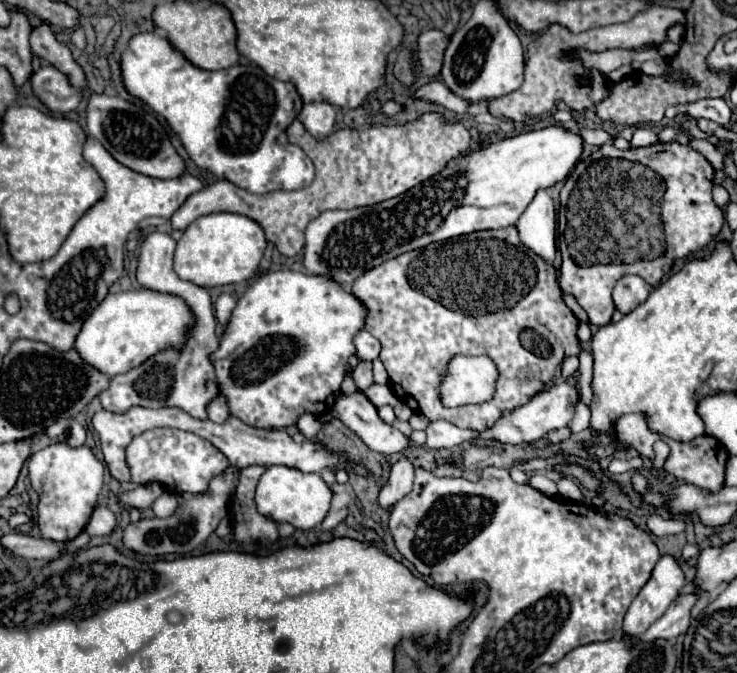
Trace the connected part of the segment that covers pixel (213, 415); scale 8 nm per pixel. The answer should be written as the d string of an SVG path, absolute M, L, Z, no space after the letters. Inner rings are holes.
M217 396L209 408L207 408L209 420L213 420L215 424L223 424L229 418L229 408L227 408L227 400L223 396Z

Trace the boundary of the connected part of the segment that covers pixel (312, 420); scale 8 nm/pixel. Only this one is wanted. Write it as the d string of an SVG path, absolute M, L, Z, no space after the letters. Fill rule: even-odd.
M303 414L303 416L299 416L299 420L297 420L297 428L299 428L299 432L301 432L305 438L313 440L313 438L317 436L319 428L321 428L321 422L319 422L315 416L311 416L311 414Z

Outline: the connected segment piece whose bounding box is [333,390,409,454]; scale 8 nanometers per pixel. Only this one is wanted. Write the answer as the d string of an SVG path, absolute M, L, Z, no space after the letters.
M355 390L353 394L341 394L333 406L333 412L375 452L397 454L409 448L409 438L391 424L383 422L377 414L377 408L361 390Z

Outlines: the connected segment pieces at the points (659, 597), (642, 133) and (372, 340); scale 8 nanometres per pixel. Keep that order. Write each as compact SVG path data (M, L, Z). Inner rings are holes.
M663 556L657 562L649 582L631 602L623 620L623 634L629 638L639 638L657 618L661 618L661 614L665 614L667 606L677 598L683 584L685 576L675 558Z
M637 128L637 130L633 132L633 138L631 138L631 146L633 146L633 148L651 146L651 144L655 144L655 142L659 142L659 138L657 138L657 134L655 134L651 128Z
M359 330L357 336L355 336L355 340L353 340L353 344L355 344L357 356L359 356L361 360L375 360L375 358L379 356L381 344L379 344L379 340L377 340L373 334L369 334L367 330Z

